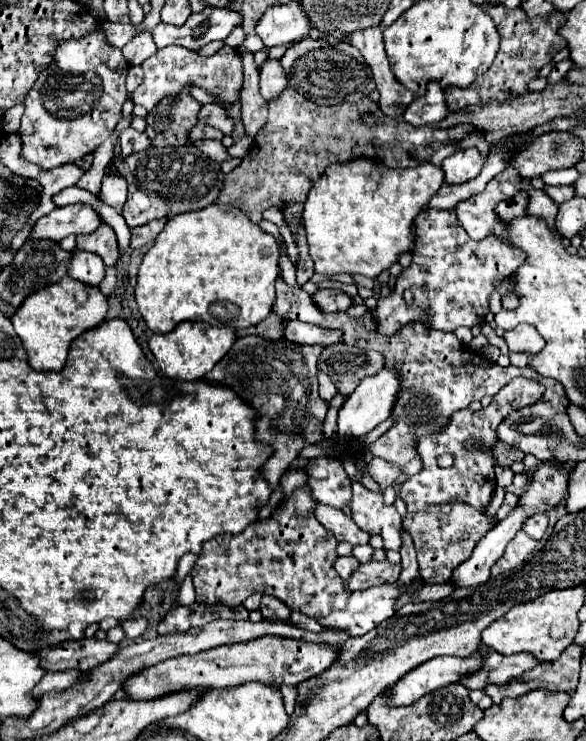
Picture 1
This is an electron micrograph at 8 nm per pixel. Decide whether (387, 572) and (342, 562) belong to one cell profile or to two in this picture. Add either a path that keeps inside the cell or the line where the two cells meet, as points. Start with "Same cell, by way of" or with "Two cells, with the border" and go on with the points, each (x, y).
Two cells, with the border (345, 582), (347, 582), (351, 578), (351, 575), (359, 568), (360, 564)

